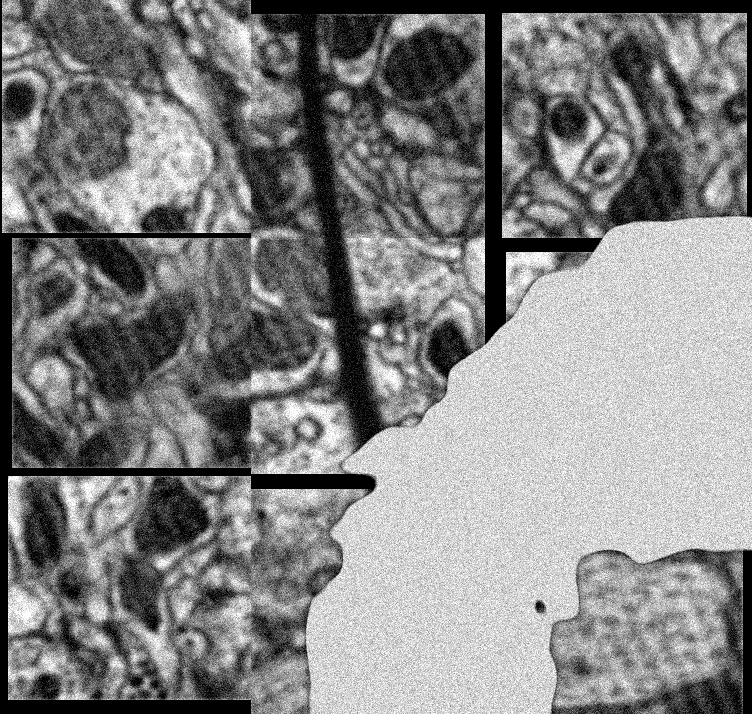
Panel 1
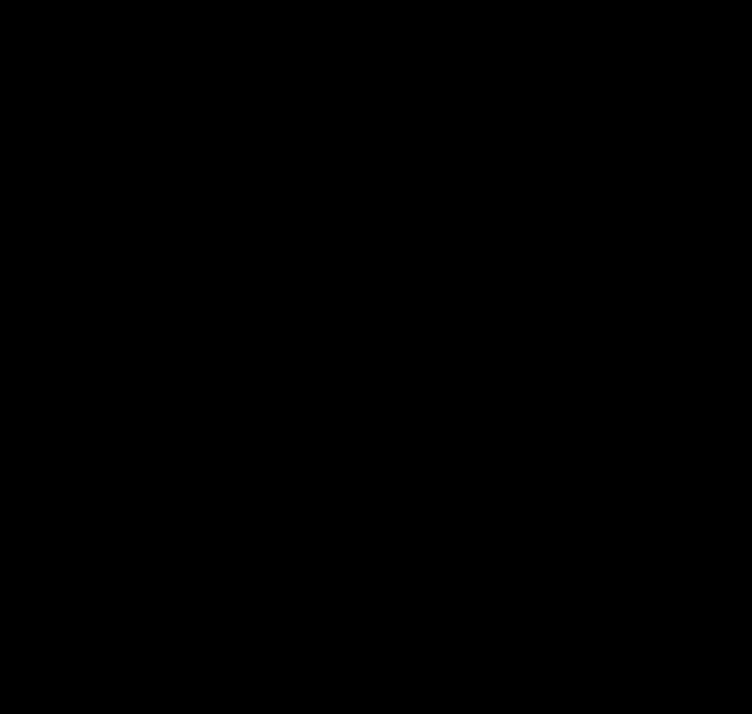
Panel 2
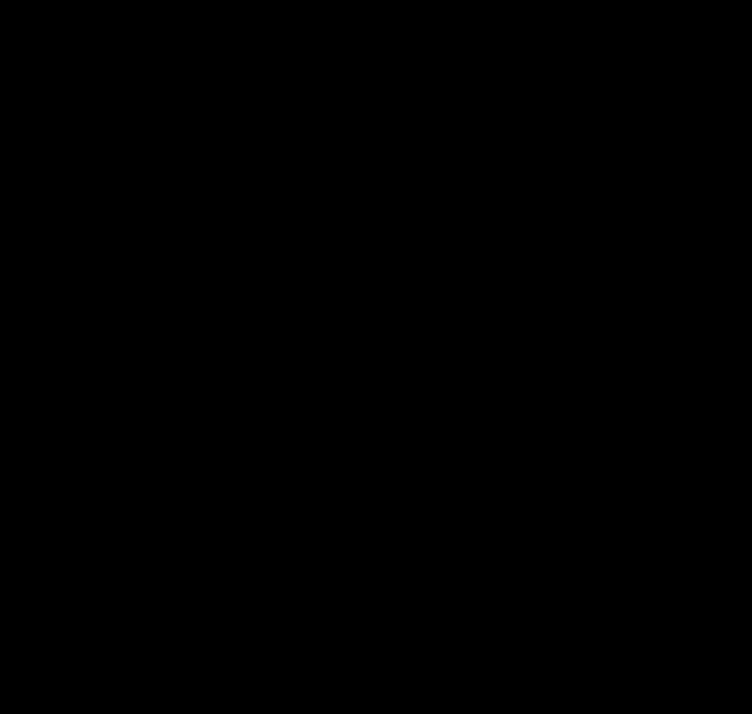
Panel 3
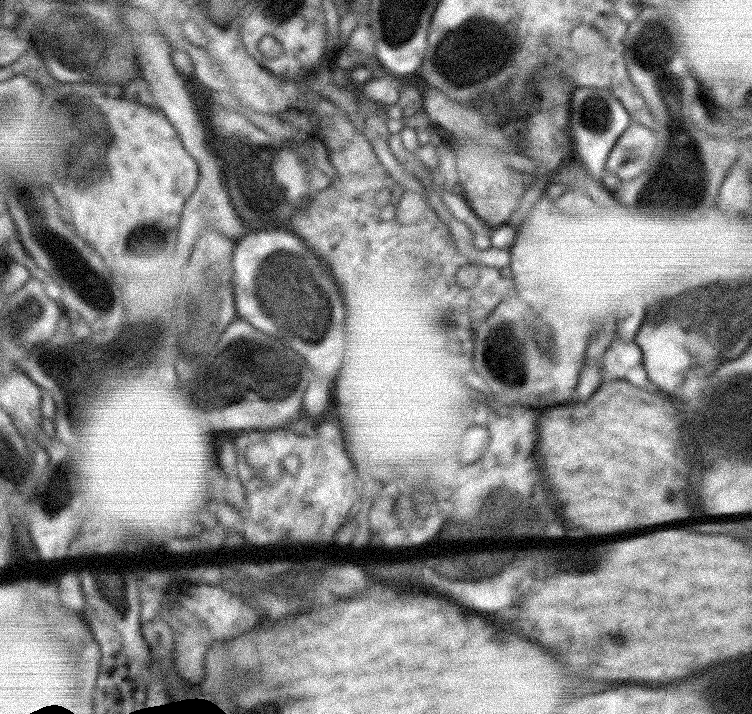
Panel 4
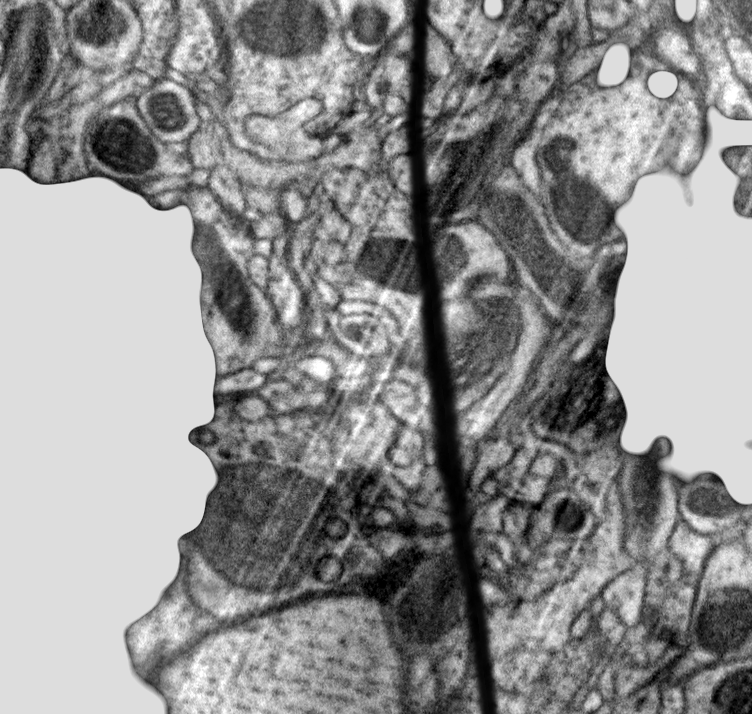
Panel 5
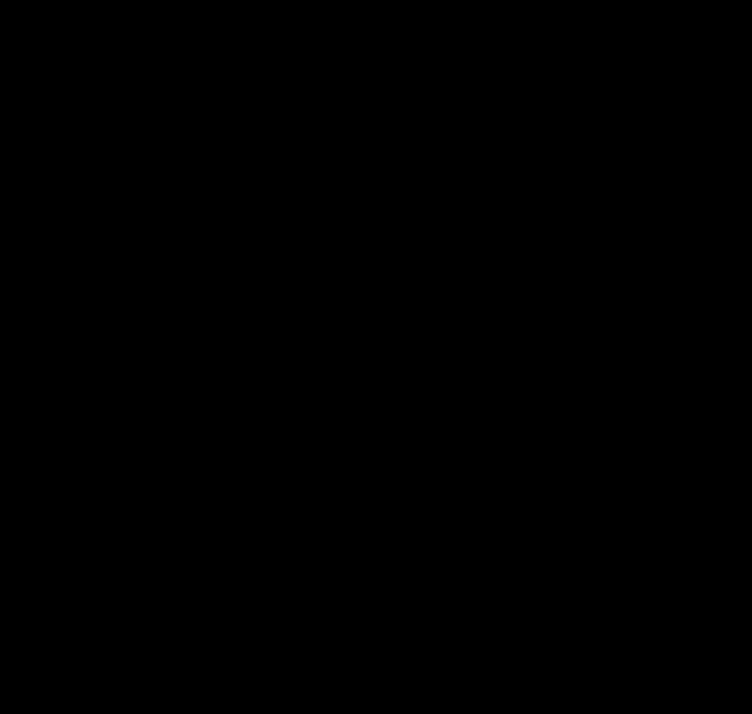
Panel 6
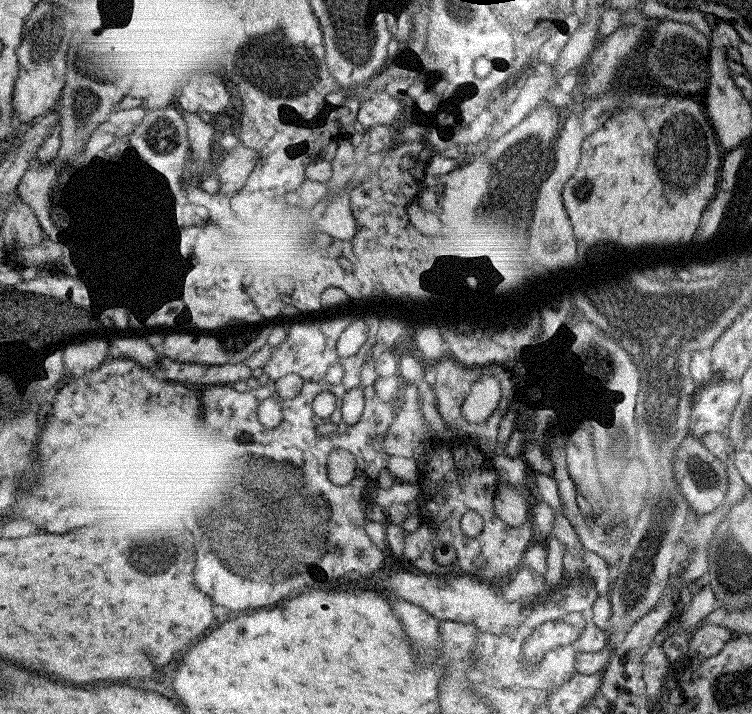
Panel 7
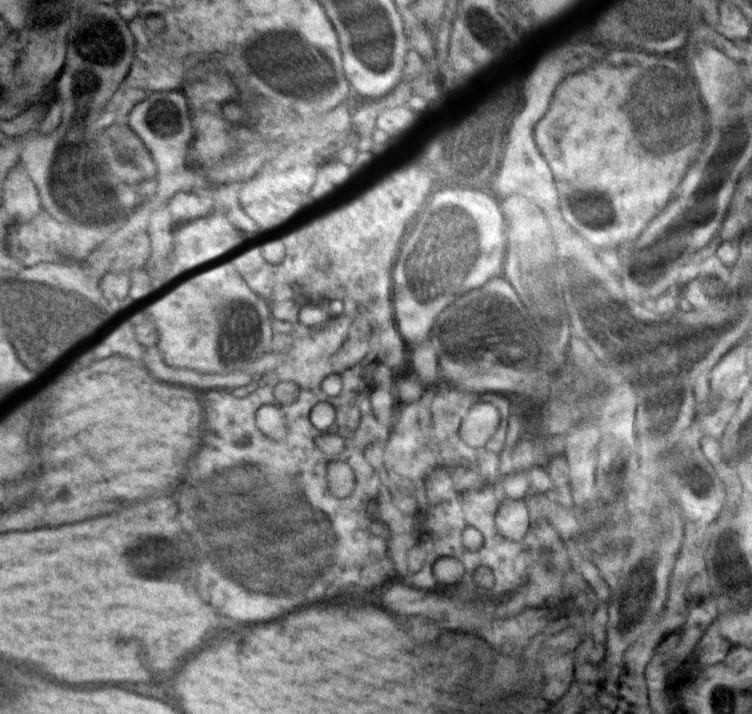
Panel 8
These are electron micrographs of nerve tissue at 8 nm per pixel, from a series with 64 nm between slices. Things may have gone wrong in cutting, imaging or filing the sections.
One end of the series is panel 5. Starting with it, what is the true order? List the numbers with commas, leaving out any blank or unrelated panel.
5, 7, 8, 4, 1

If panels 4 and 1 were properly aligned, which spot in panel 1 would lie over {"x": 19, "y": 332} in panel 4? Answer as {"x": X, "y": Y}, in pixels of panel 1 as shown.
{"x": 48, "y": 309}

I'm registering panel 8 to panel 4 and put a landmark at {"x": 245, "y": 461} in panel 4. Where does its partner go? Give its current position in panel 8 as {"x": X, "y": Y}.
{"x": 499, "y": 422}

